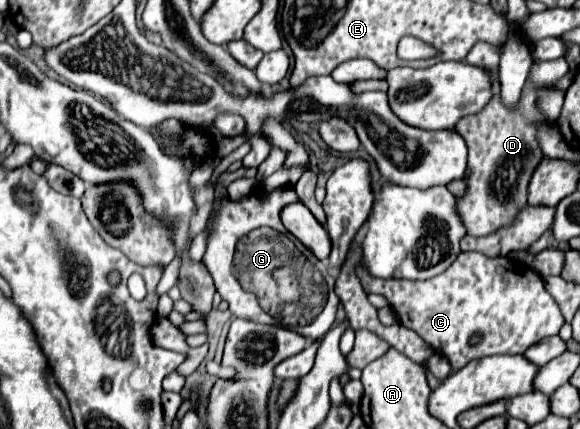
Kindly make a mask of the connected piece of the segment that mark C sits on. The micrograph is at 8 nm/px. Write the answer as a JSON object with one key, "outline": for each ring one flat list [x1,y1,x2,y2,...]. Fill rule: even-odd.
{"outline":[[462,252,448,270,430,280,370,280,362,266,356,268,362,286,370,294,382,294,392,304,398,314,400,324,418,332,418,336,432,346,436,352,444,354,452,366,452,370,464,368,466,362,490,356,490,354,524,354,526,348,540,342,546,336,554,336,560,332,564,324,564,316,556,304,556,300,546,292,542,278,524,262,516,258,488,258,478,252],[472,336,480,336,478,344,472,344]]}

